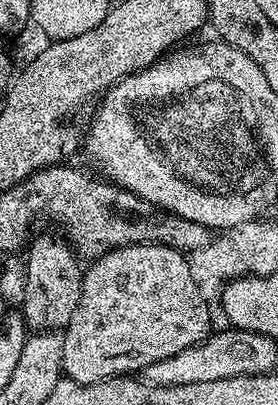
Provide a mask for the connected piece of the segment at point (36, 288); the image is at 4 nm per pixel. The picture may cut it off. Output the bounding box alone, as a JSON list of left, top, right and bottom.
[22,236,84,331]

